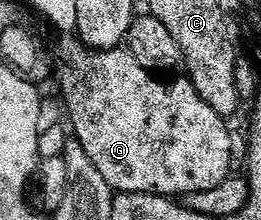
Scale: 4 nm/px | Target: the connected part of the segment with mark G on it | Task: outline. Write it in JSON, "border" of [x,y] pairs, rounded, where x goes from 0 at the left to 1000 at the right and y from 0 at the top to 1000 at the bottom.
{"border":[[[245,168],[230,195],[230,268],[222,250],[222,359],[230,341],[230,414],[245,427],[241,482],[253,491],[253,541],[276,555],[287,627],[330,677],[330,714],[360,732],[375,786],[406,805],[414,836],[429,845],[433,873],[510,868],[513,877],[575,877],[579,886],[640,886],[648,895],[701,895],[728,877],[774,877],[789,859],[820,859],[820,841],[851,841],[851,823],[877,809],[889,755],[881,750],[881,659],[889,655],[893,600],[874,595],[877,564],[847,523],[820,514],[789,459],[743,405],[743,386],[705,350],[674,359],[663,377],[625,377],[625,355],[602,350],[586,327],[559,318],[510,259],[487,223],[441,232],[360,232],[349,214],[326,214],[291,168]]]}

